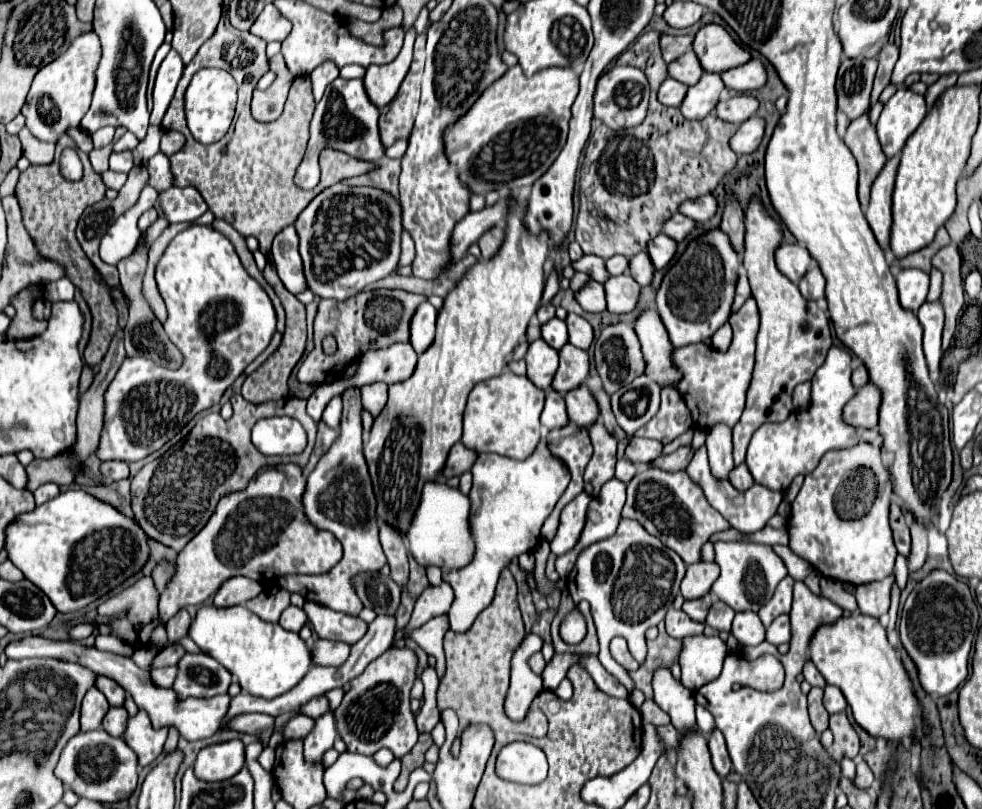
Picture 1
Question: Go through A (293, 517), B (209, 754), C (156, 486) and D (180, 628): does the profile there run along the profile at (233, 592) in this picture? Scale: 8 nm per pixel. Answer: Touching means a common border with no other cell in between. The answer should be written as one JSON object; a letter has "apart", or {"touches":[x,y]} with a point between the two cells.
{"A":{"touches":[235,576]},"B":"apart","C":"apart","D":"apart"}

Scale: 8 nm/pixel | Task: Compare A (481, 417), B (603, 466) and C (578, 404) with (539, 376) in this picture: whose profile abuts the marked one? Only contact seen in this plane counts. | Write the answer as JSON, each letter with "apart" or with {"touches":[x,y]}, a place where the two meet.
{"A":{"touches":[534,383]},"B":"apart","C":"apart"}

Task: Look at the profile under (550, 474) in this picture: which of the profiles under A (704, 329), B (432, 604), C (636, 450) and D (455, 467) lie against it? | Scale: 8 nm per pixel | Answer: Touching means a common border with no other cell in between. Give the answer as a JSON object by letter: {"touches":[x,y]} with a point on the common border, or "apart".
{"A":"apart","B":{"touches":[454,594]},"C":"apart","D":{"touches":[473,462]}}

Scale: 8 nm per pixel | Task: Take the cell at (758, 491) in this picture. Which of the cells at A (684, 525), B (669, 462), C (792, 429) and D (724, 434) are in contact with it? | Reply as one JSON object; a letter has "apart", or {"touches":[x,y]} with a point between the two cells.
{"A":{"touches":[707,499]},"B":{"touches":[690,461]},"C":{"touches":[767,487]},"D":{"touches":[710,466]}}

